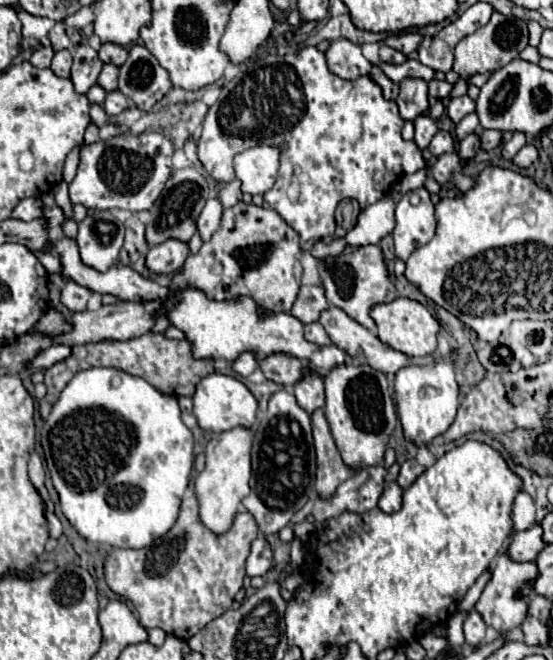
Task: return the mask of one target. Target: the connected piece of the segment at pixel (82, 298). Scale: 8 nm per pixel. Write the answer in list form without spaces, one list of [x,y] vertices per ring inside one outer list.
[[[66,283],[66,287],[62,289],[62,303],[72,311],[84,311],[86,309],[86,303],[90,299],[92,291],[86,289],[86,287],[78,287],[78,283]]]

